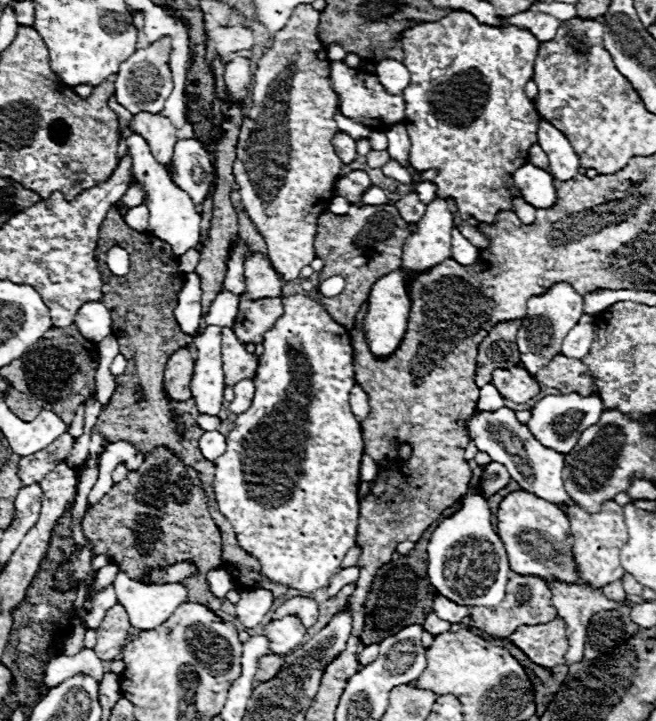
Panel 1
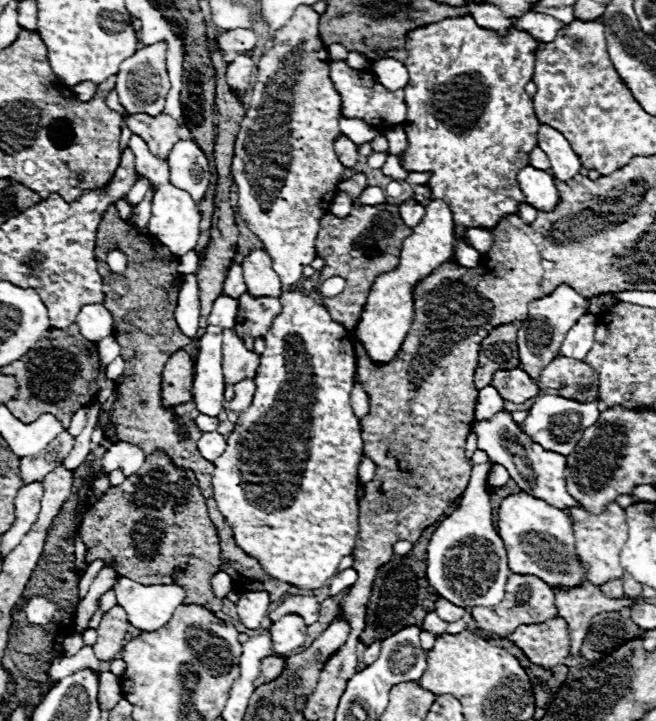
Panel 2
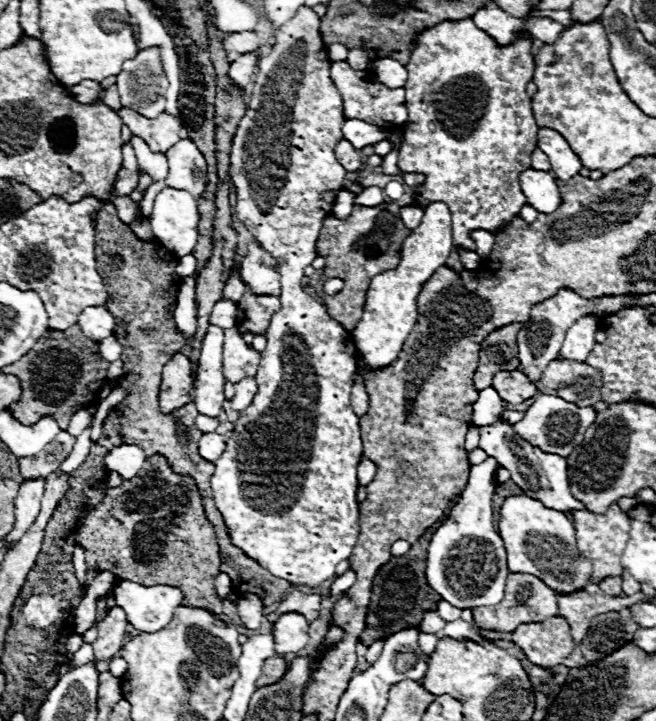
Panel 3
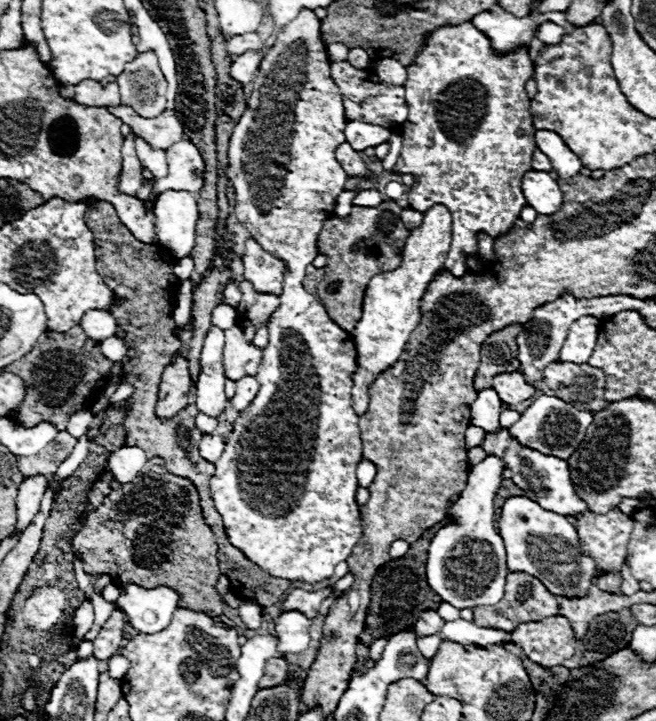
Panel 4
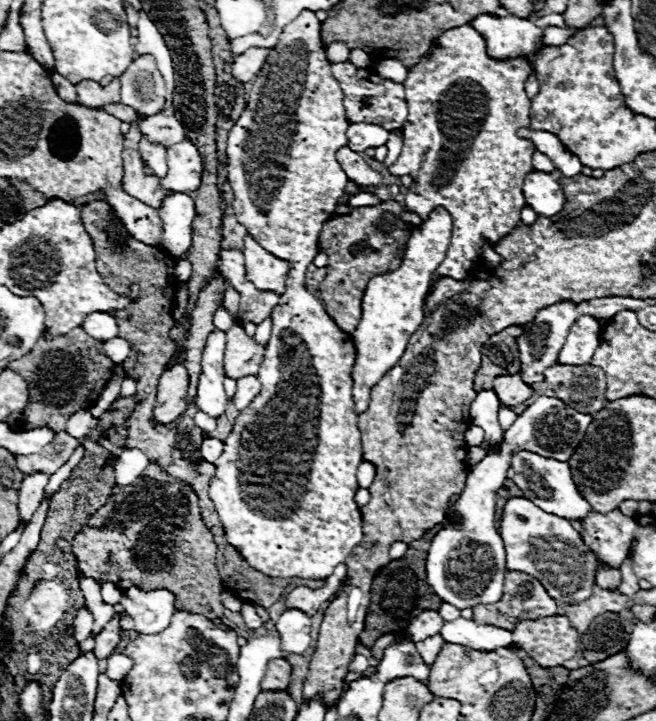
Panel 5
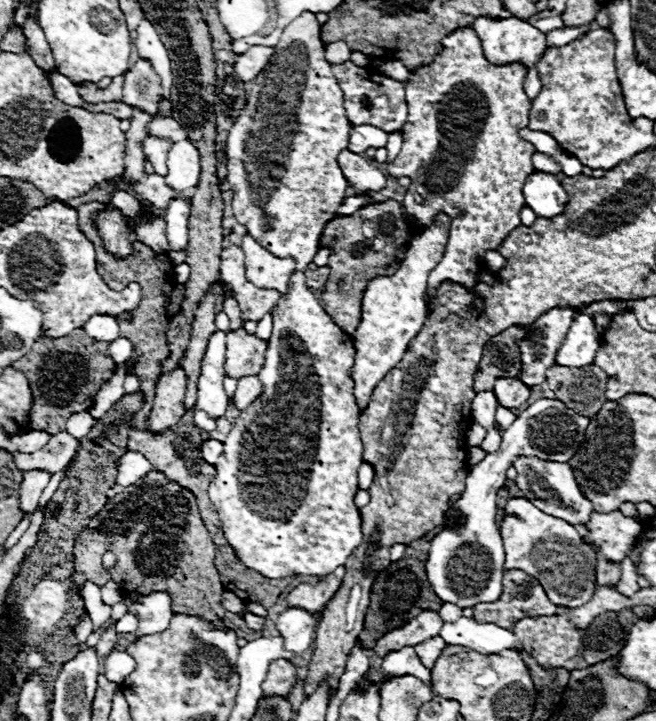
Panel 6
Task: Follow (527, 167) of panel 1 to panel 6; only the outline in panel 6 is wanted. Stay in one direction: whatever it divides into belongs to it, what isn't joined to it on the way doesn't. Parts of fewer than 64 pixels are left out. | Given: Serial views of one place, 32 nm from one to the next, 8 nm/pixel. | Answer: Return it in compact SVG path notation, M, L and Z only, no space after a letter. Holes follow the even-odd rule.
M532 172L526 178L522 192L526 198L526 206L530 206L542 218L558 216L568 202L568 194L564 192L562 184L554 174L546 172Z

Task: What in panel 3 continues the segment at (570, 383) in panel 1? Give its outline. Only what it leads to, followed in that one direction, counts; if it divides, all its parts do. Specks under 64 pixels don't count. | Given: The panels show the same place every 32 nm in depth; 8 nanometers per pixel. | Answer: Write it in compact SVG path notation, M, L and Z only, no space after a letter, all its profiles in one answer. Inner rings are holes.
M558 358L546 366L540 382L548 388L554 388L564 400L574 400L576 404L594 404L594 408L602 408L602 374L584 362Z

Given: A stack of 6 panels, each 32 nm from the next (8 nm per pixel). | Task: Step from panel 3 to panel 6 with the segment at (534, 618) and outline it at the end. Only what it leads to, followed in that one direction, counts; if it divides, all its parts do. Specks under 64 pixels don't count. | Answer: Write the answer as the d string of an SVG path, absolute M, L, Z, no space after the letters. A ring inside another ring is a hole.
M506 570L504 580L502 580L502 596L500 600L492 604L476 604L474 606L474 620L478 622L488 622L488 624L498 624L500 628L514 628L514 624L522 618L538 618L538 616L554 616L558 614L558 606L550 602L546 596L544 588L526 572L518 570Z

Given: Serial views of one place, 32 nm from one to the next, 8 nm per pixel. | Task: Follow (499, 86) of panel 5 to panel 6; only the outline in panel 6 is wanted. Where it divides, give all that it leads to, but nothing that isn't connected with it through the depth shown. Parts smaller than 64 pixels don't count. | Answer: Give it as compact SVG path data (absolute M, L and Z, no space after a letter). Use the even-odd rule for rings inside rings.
M458 28L442 38L442 52L434 58L432 64L420 66L410 72L406 86L408 100L408 120L402 128L402 150L398 158L388 164L390 176L408 176L412 180L404 196L404 212L414 216L418 222L414 228L424 228L430 224L434 214L446 212L452 218L448 248L438 268L428 276L426 300L430 300L440 282L452 280L472 288L480 282L478 274L484 268L484 252L496 250L502 240L520 226L520 210L526 206L522 186L532 168L532 154L536 152L534 144L518 136L520 128L526 128L530 118L532 100L524 92L528 68L512 62L496 66L486 60L480 36L474 28Z

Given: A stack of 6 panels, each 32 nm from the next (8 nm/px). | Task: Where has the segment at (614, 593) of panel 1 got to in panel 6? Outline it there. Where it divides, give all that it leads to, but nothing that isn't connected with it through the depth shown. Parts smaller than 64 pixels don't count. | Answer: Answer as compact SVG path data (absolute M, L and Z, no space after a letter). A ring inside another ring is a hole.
M601 555L597 558L596 584L598 586L608 586L608 584L618 584L621 577L620 564L612 563L603 559Z

